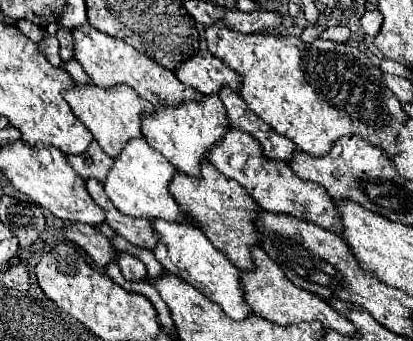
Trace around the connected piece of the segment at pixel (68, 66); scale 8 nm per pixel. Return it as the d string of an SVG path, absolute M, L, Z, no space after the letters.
M68 60L68 62L64 62L62 68L68 70L68 74L70 74L78 84L88 84L88 82L92 82L92 80L88 78L88 74L84 74L82 66L80 66L76 60Z

